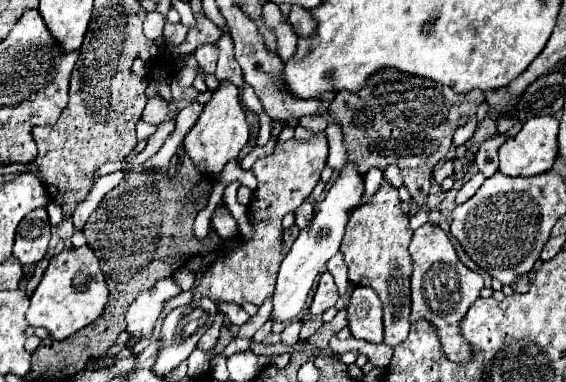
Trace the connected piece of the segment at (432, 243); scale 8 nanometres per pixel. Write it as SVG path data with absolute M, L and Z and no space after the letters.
M425 223L413 233L409 253L415 261L413 277L411 277L411 319L409 321L415 323L419 319L425 319L431 325L435 325L447 359L457 363L471 361L473 349L469 341L463 337L459 323L465 317L467 309L473 305L473 301L479 299L479 293L483 289L483 277L479 273L473 273L459 261L449 237L435 223Z

